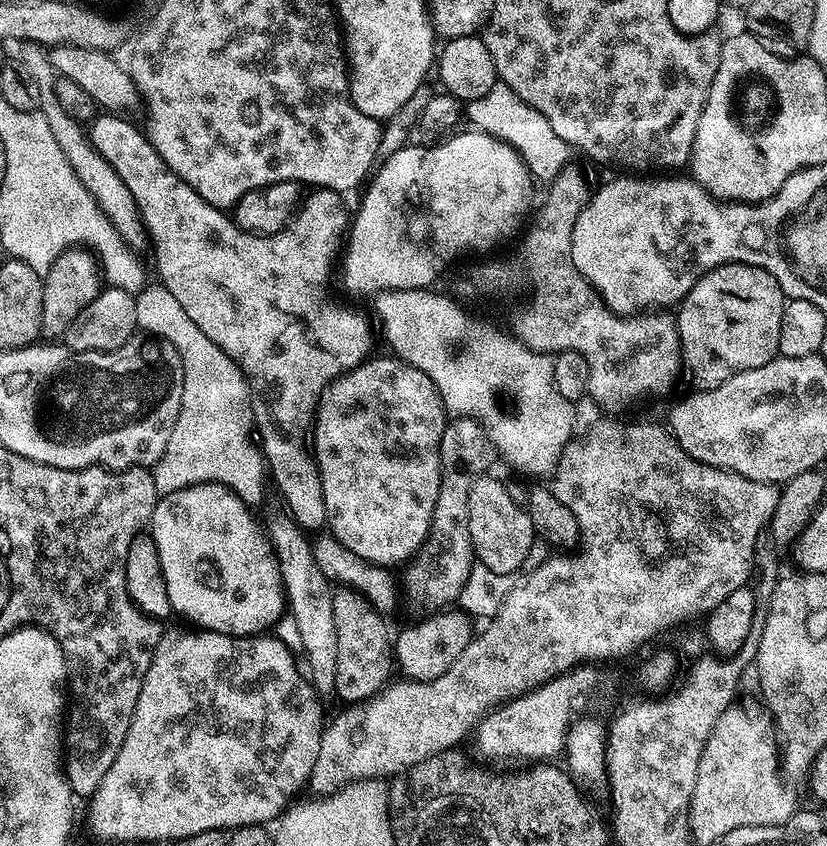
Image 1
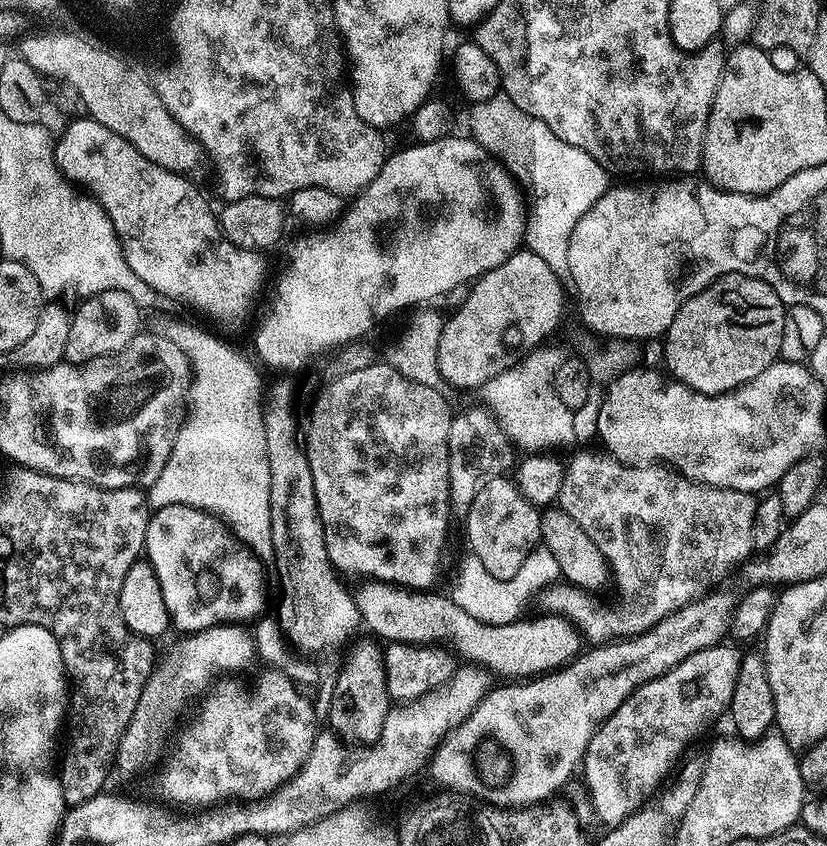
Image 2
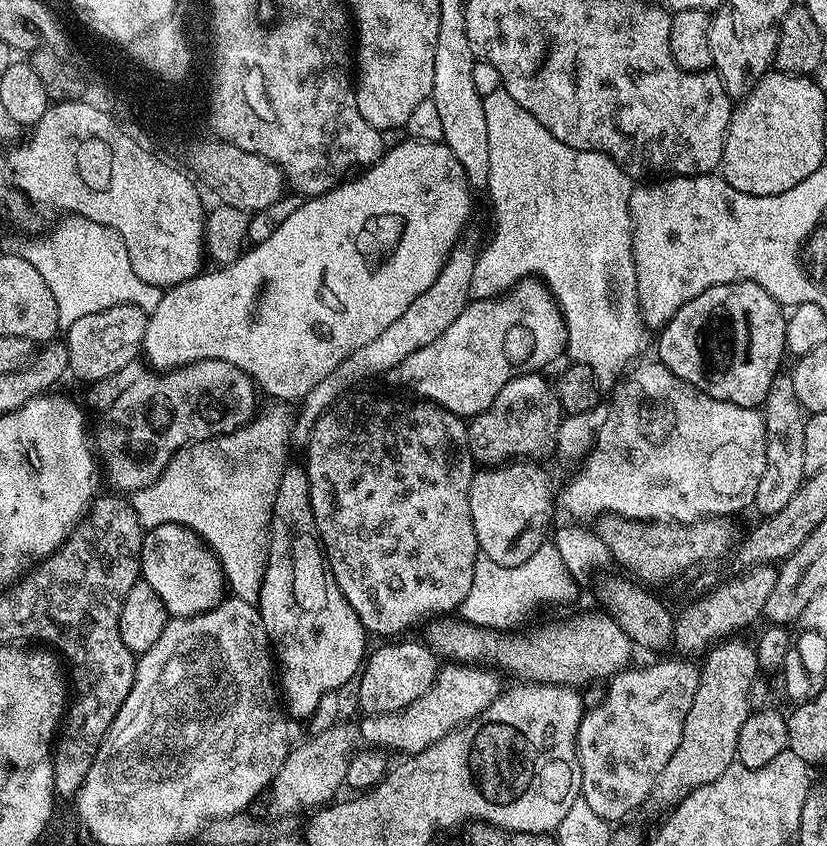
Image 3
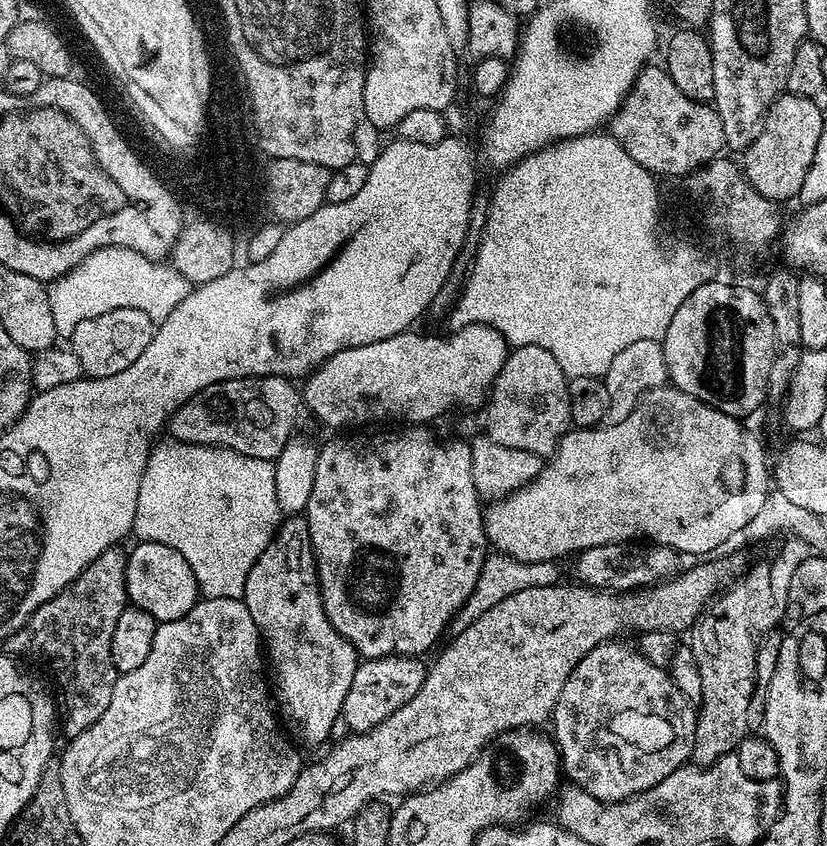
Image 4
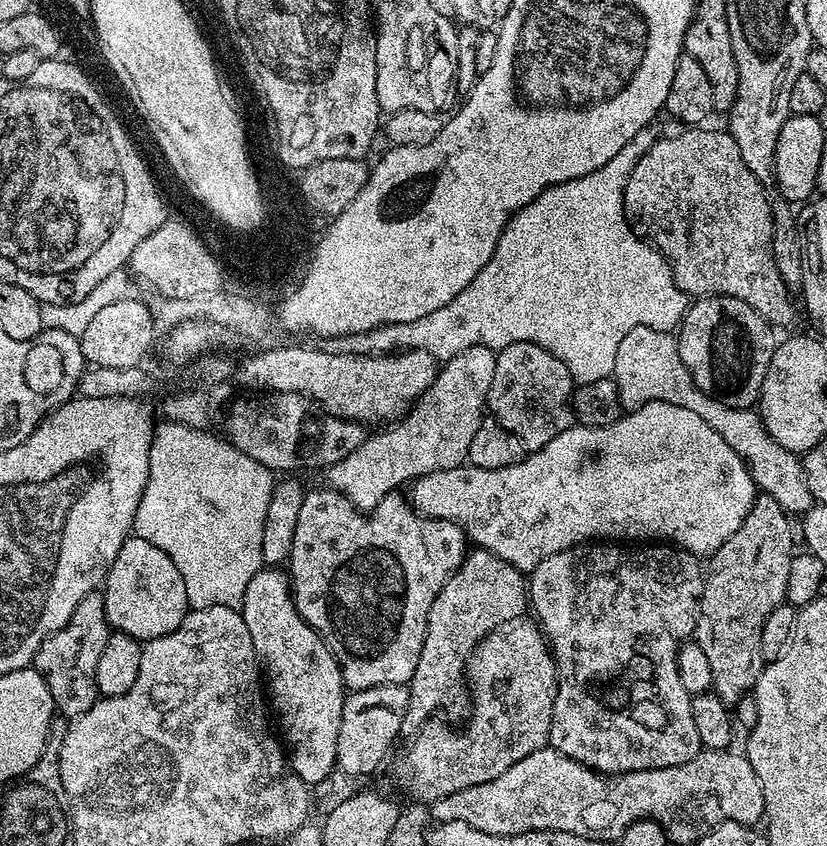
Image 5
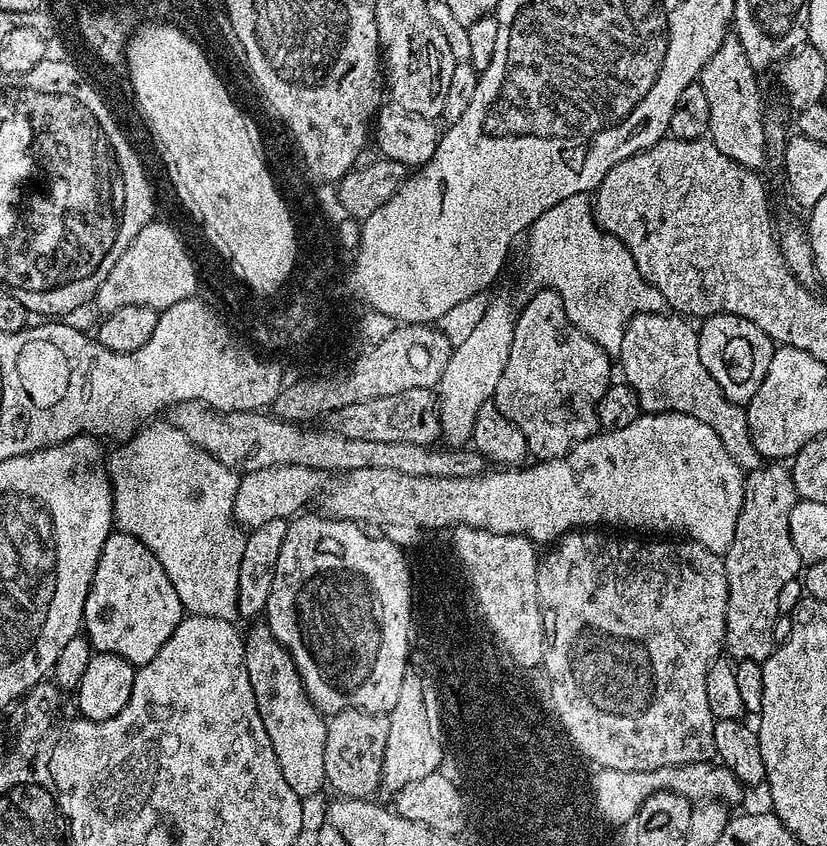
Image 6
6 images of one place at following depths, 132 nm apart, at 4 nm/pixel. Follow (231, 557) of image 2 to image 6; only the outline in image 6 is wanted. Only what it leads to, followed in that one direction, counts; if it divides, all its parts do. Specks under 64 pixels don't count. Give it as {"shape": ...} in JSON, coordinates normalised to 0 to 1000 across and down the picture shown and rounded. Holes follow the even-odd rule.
{"shape":[[[135,628],[123,645],[102,717],[99,747],[112,767],[143,773],[166,787],[175,785],[196,768],[224,727],[196,664],[156,629]]]}

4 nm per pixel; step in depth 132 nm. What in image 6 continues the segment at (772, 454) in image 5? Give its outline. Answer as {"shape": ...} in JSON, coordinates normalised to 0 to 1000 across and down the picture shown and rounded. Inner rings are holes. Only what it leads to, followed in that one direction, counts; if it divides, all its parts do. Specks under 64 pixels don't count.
{"shape":[[[807,368],[770,369],[768,376],[757,385],[757,395],[752,400],[752,414],[747,422],[748,439],[750,435],[755,439],[753,453],[761,454],[767,466],[771,466],[771,475],[779,487],[834,489],[834,494],[844,494],[844,499],[854,499],[854,504],[859,504],[859,508],[868,513],[873,527],[878,527],[878,537],[888,541],[888,546],[896,556],[918,553],[921,540],[904,515],[901,483],[894,478],[883,475],[883,470],[873,466],[868,452],[859,447],[859,437],[854,437],[854,433],[849,433],[849,423],[844,423],[843,389],[836,388],[832,383],[836,382],[828,375],[809,371]]]}

